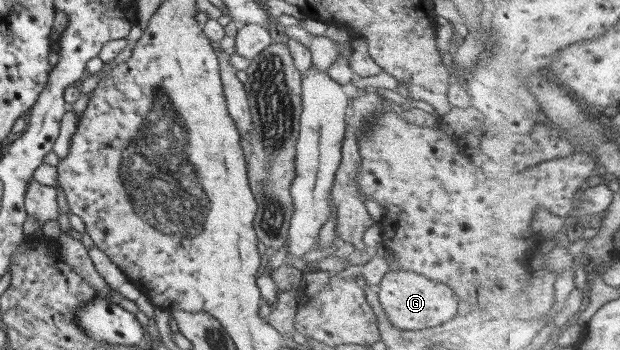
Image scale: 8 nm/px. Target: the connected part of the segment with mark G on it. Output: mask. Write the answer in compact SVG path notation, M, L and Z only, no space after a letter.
M390 270L378 282L376 288L379 304L394 328L421 330L439 326L451 320L457 311L456 293L447 284L434 282L421 274L409 270Z

